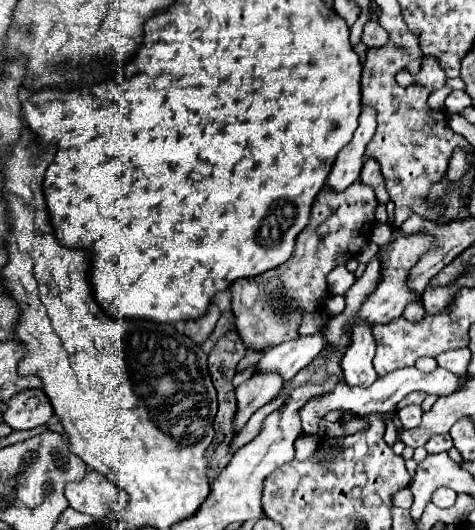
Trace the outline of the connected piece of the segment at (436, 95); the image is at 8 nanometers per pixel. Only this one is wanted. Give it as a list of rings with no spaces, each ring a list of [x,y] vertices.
[[[444,86],[442,89],[433,91],[428,98],[429,106],[436,111],[445,111],[445,99],[452,90],[452,88]]]

